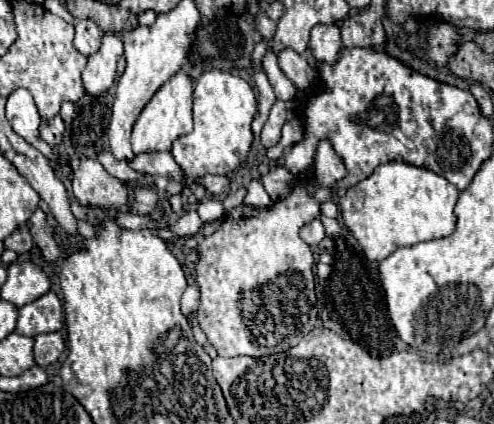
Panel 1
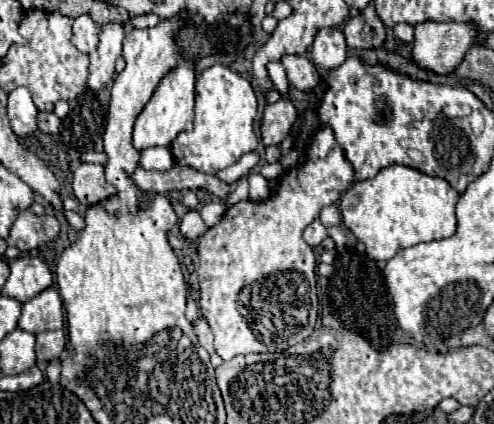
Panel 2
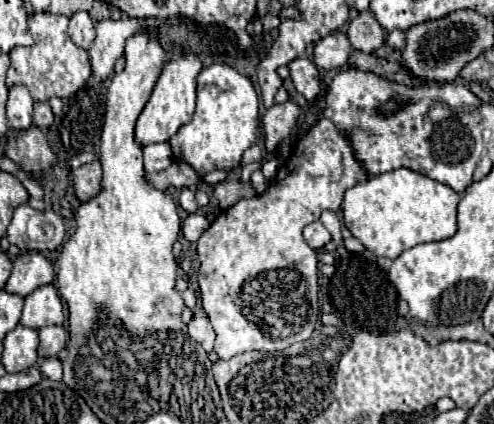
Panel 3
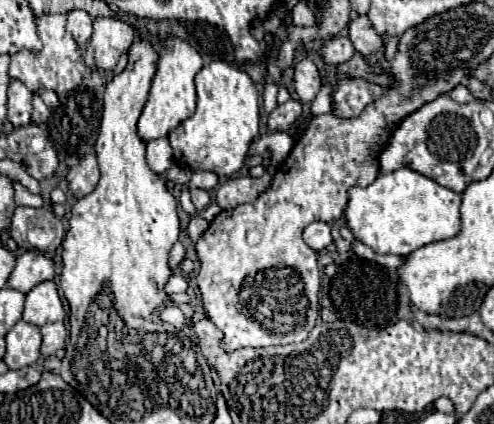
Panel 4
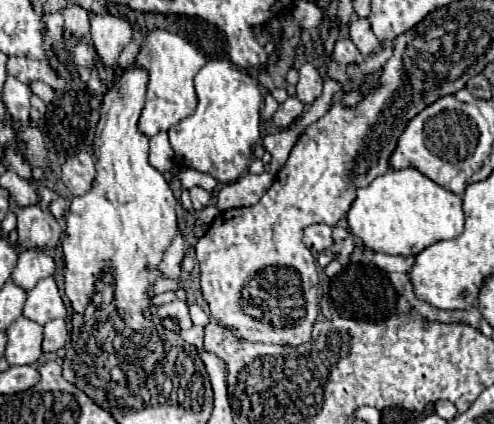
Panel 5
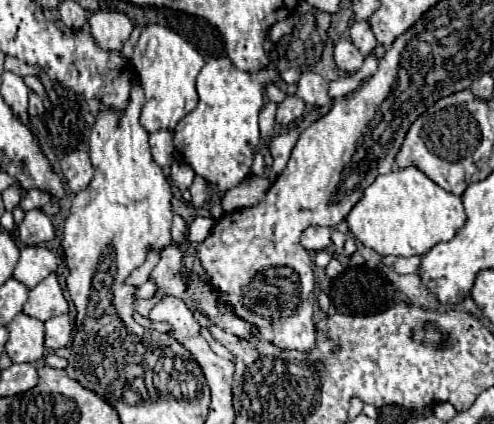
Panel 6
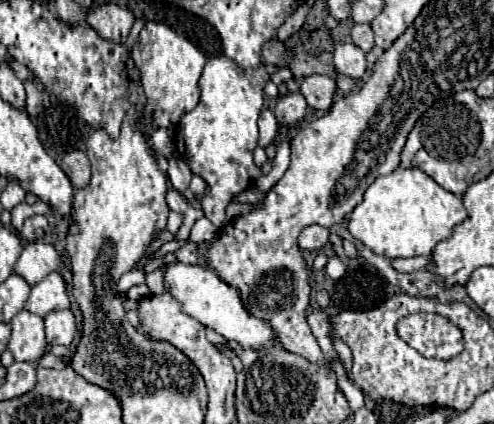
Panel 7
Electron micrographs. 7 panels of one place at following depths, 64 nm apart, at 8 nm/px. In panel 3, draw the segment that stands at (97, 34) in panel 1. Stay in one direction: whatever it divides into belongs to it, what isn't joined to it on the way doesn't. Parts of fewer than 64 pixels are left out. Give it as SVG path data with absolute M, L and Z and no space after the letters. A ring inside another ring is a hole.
M76 12L70 18L70 28L68 34L72 38L72 42L84 50L88 50L96 38L96 30L94 30L94 22L88 16L88 12Z

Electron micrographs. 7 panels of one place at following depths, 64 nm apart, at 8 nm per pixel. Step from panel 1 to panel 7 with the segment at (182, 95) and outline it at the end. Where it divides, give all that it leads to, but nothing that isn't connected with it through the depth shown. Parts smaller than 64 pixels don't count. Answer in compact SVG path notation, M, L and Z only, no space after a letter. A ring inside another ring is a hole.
M148 22L142 28L140 38L130 54L134 58L136 68L140 70L142 88L146 94L146 112L152 116L150 126L152 128L176 126L182 114L190 112L200 100L198 80L206 64L206 56L192 42L178 36L168 26L156 22Z

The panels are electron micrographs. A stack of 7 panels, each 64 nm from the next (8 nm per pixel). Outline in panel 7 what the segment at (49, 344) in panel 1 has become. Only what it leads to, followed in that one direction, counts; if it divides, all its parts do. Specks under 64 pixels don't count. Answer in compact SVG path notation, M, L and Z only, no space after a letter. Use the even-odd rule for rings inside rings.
M56 310L46 316L46 342L50 346L62 344L70 346L76 334L76 322L74 314L70 310Z

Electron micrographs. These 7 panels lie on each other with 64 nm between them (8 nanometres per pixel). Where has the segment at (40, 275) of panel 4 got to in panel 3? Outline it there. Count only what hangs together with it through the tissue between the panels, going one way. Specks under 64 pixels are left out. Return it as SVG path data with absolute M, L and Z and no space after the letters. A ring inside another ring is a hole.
M26 252L14 260L12 274L4 286L6 292L26 298L36 288L54 280L52 264L40 252Z

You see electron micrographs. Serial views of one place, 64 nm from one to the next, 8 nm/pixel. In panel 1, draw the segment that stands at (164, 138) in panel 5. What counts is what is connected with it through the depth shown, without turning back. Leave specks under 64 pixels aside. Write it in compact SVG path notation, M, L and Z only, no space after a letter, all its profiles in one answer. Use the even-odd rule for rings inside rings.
M154 152L154 154L138 154L130 160L128 164L136 172L146 172L146 174L158 174L172 178L176 182L182 182L182 168L176 164L170 152Z

